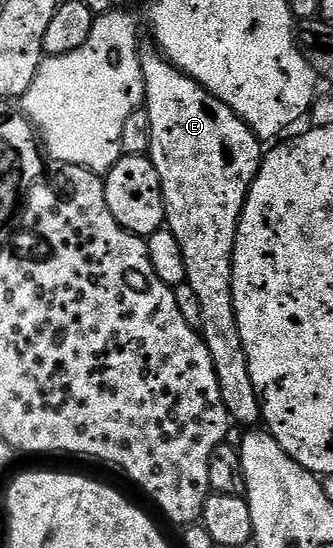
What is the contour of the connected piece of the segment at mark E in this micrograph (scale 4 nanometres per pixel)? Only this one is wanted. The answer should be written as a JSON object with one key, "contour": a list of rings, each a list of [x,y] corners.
{"contour":[[[142,45],[139,57],[145,81],[143,109],[151,116],[151,148],[147,157],[155,164],[155,172],[159,172],[167,228],[175,240],[179,240],[179,248],[183,248],[183,264],[187,264],[186,283],[199,300],[199,333],[211,352],[211,364],[219,380],[219,396],[223,396],[230,419],[241,427],[253,428],[256,422],[258,425],[262,421],[261,405],[255,384],[251,384],[251,372],[247,368],[247,356],[233,307],[233,249],[249,189],[261,167],[262,143],[235,111],[204,90],[195,79],[188,78],[156,45]]]}

